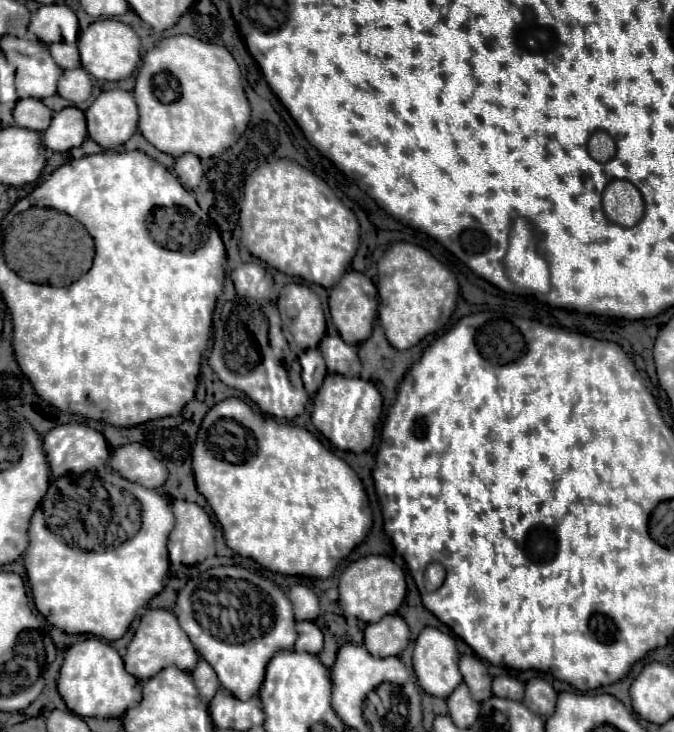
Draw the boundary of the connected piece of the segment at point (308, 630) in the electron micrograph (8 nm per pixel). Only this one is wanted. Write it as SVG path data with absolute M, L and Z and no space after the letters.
M297 623L297 643L295 651L307 651L307 653L321 653L323 649L323 633L315 623Z

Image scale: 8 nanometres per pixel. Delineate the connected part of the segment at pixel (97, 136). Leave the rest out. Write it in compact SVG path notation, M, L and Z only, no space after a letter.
M103 91L87 109L89 137L101 147L117 147L137 131L137 105L131 91Z

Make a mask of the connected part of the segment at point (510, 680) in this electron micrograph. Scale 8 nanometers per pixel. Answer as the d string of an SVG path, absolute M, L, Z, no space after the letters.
M501 675L493 679L493 695L505 697L505 699L523 699L523 683L511 675Z

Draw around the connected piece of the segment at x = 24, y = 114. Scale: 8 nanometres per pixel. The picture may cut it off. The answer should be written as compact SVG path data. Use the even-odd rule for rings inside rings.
M21 99L15 105L13 117L15 117L17 127L25 127L25 129L43 133L51 123L53 111L45 107L39 99Z

